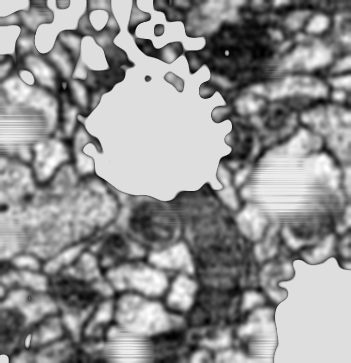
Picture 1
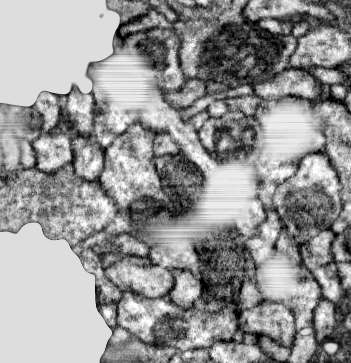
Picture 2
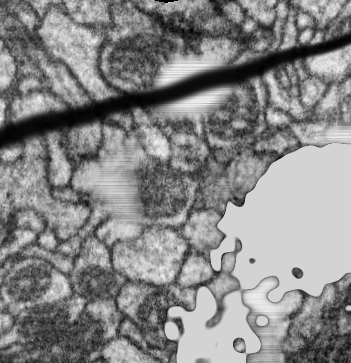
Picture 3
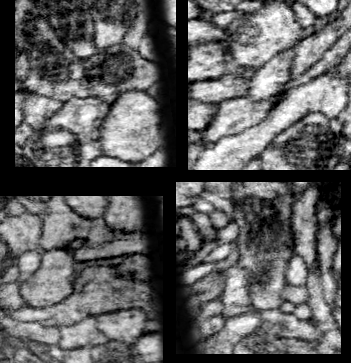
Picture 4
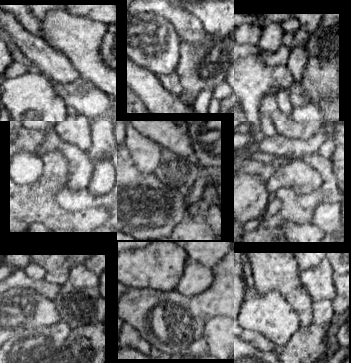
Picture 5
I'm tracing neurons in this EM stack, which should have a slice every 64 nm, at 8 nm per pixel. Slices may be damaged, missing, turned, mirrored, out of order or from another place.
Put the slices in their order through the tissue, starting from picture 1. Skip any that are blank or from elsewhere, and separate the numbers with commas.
1, 2, 4, 5, 3

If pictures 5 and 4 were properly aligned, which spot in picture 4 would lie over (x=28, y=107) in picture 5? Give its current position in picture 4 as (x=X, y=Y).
(x=261, y=32)

